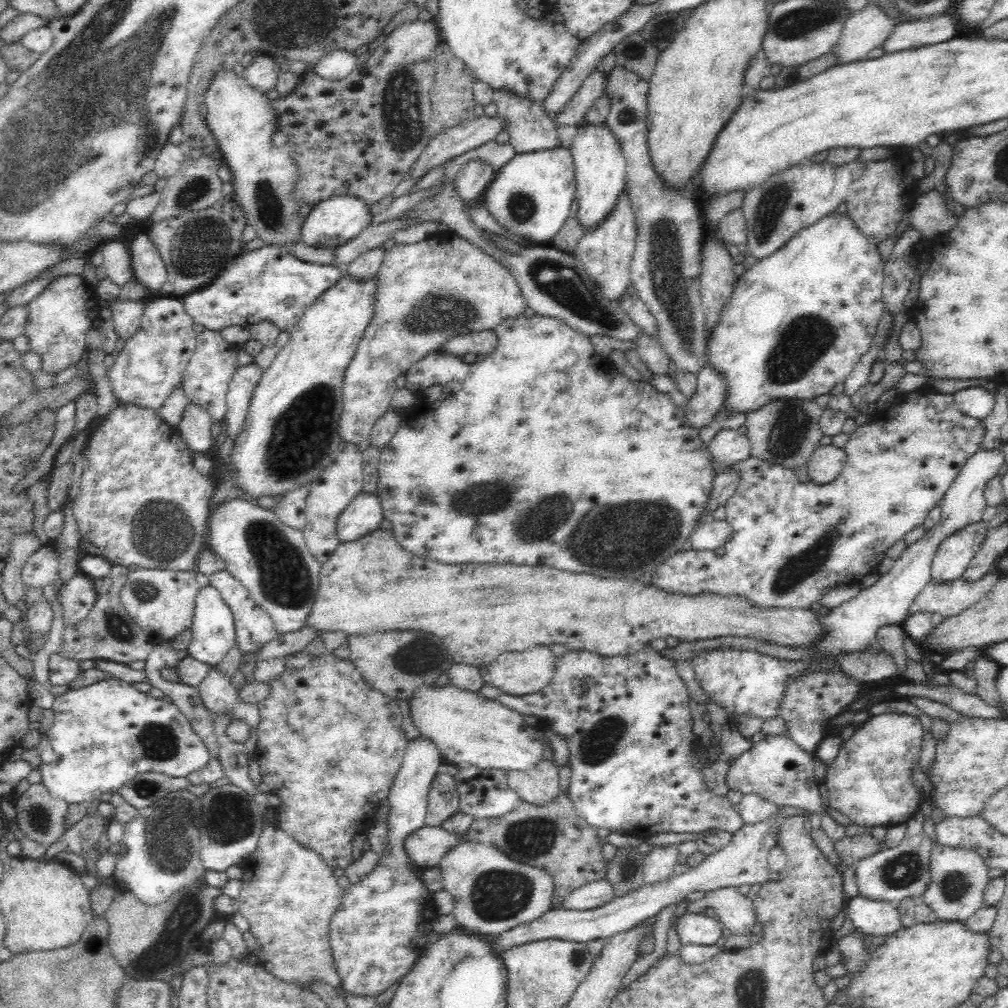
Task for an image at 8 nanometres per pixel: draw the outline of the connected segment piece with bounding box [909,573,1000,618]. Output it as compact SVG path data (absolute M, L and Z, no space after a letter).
M988 573L974 582L962 577L952 582L936 582L930 579L914 599L909 614L938 613L942 618L960 614L988 594L999 576L1000 574Z

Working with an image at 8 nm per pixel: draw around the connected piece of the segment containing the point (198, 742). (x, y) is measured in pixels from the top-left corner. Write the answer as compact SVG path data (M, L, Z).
M110 676L92 683L90 686L80 687L79 689L68 689L65 693L55 698L52 709L54 713L54 723L53 726L49 728L47 738L50 746L52 746L52 749L58 755L58 761L39 766L42 775L40 784L44 784L44 787L51 796L64 800L69 806L72 804L99 801L104 793L118 793L124 784L127 784L129 780L136 777L136 774L158 772L159 774L170 776L171 778L187 778L189 775L196 772L196 770L208 766L208 762L211 760L207 746L204 745L200 736L194 731L186 715L174 703L165 702L162 698L153 698L149 693L138 691L136 688L132 687L131 683L121 681L116 677Z

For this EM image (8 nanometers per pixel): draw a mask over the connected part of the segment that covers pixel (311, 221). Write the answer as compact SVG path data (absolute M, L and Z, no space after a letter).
M340 194L317 202L312 211L303 220L301 242L310 247L335 248L349 242L372 224L372 214L369 205L361 198L351 194Z

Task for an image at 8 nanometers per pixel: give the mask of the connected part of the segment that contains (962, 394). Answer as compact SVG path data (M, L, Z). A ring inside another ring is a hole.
M983 387L964 388L964 390L954 392L951 396L954 398L954 404L958 409L966 416L977 418L978 420L983 421L987 416L990 416L994 408L992 392Z

